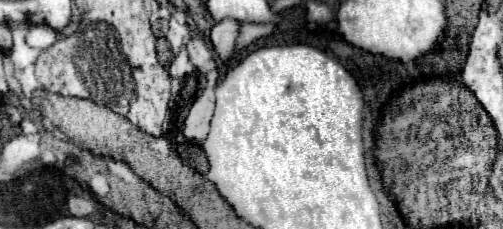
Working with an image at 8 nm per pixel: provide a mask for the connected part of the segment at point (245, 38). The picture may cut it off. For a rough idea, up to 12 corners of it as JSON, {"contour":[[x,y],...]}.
{"contour":[[244,24],[238,50],[274,30],[272,24]]}

